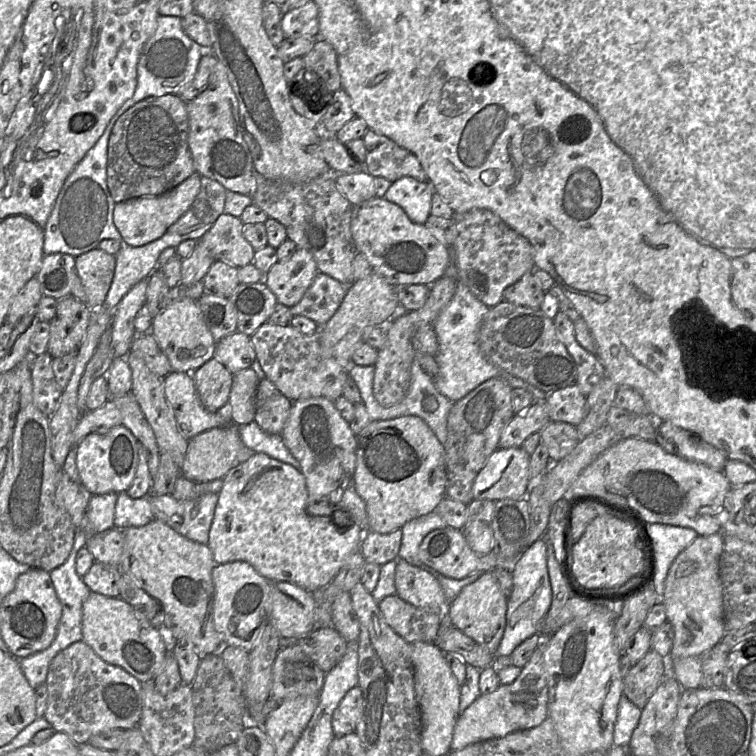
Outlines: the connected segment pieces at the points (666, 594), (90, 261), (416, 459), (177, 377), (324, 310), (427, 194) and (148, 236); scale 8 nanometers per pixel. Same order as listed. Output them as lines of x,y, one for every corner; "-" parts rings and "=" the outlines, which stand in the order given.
716,533
694,539
671,564
662,596
667,622
674,630
668,660
688,656
701,657
720,643
727,630
724,622
723,587
719,574
719,559
723,552
724,535
=
96,247
75,257
76,273
84,286
86,304
90,309
105,307
104,302
115,272
115,256
=
401,416
371,421
356,439
354,485
366,505
369,531
379,534
401,529
408,521
435,511
446,497
445,449
427,423
419,416
=
171,371
163,379
163,387
178,428
186,439
212,428
232,424
232,421
224,421
216,412
205,409
191,373
=
318,273
302,299
290,307
291,317
304,316
323,326
341,305
346,285
323,273
=
406,176
394,181
384,198
400,206
412,222
425,224
431,214
434,193
428,181
=
194,173
175,188
159,196
146,196
116,203
113,221
123,244
141,247
159,239
191,206
201,186
201,176

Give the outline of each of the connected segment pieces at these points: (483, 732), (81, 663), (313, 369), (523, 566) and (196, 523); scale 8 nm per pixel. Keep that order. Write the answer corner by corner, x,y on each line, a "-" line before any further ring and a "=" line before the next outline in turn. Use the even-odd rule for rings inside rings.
542,645
537,647
519,676
510,684
501,684
489,693
481,694
456,722
451,750
458,751
468,745
504,737
510,733
528,730
543,723
548,718
548,686
544,671
=
83,641
74,642
52,659
45,684
48,699
44,718
55,732
68,735
77,745
87,743
93,735
103,731
138,725
142,711
142,683
123,668
103,661
=
270,322
262,324
251,336
265,377
291,401
312,397
325,397
336,401
342,395
344,384
348,379
348,367
334,358
324,358
321,354
319,331
303,334
291,325
275,325
=
541,537
524,549
512,565
513,589
507,599
505,629
495,656
509,656
525,639
539,634
540,623
552,602
552,589
547,568
547,540
=
207,493
193,500
180,501
178,513
182,515
183,523
178,533
192,541
208,545
217,501
218,494
215,493

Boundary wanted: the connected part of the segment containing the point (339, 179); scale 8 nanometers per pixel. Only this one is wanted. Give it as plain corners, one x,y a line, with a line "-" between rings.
367,171
334,174
340,193
353,205
359,205
376,196
374,177

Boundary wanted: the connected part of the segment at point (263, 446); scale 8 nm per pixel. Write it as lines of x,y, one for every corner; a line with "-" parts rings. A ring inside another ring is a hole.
252,421
246,425
236,425
246,447
255,453
264,453
271,458
287,463
300,471
299,462
285,446
280,434
269,434

